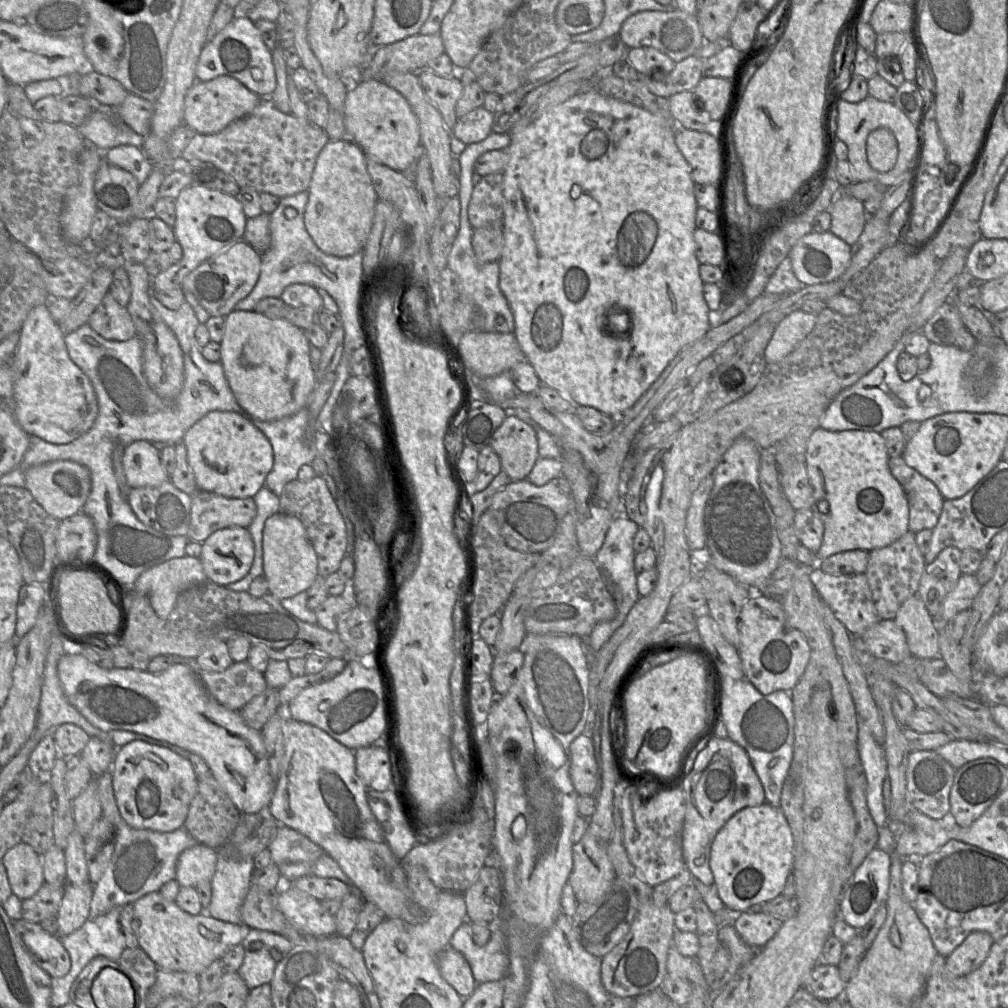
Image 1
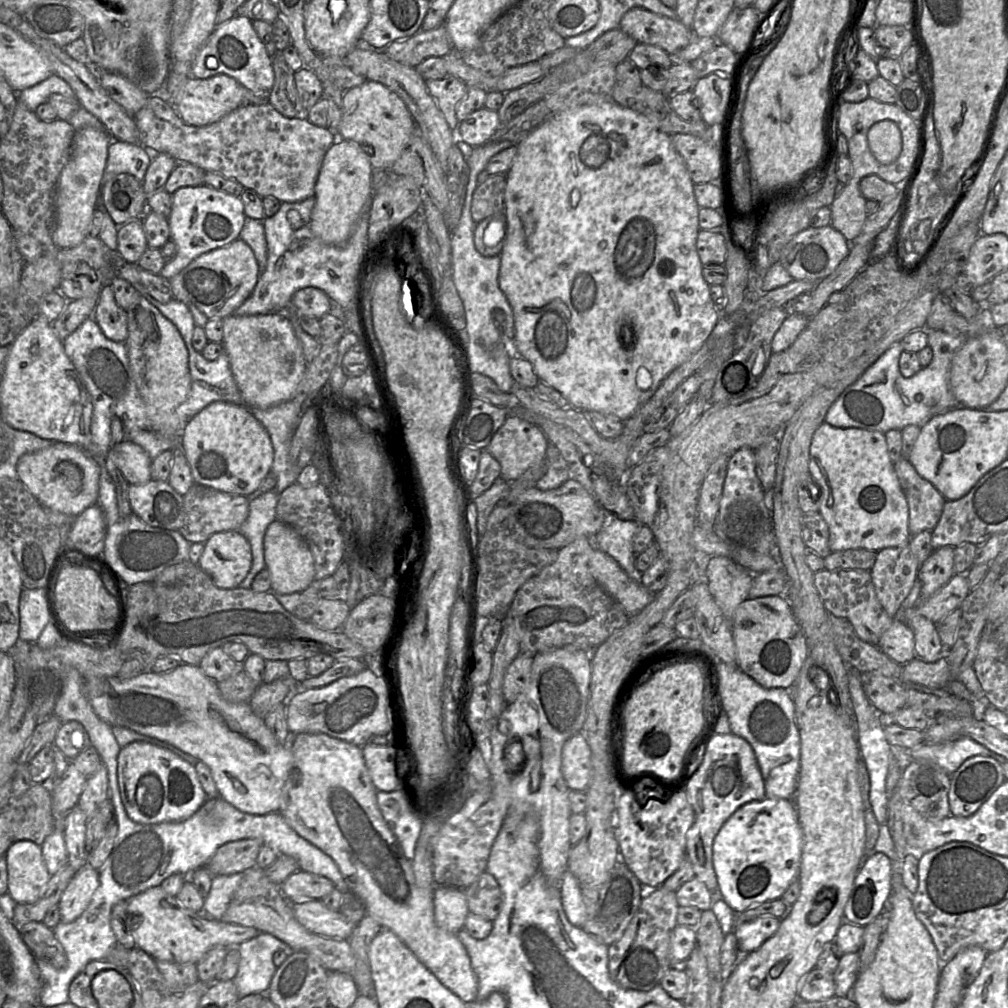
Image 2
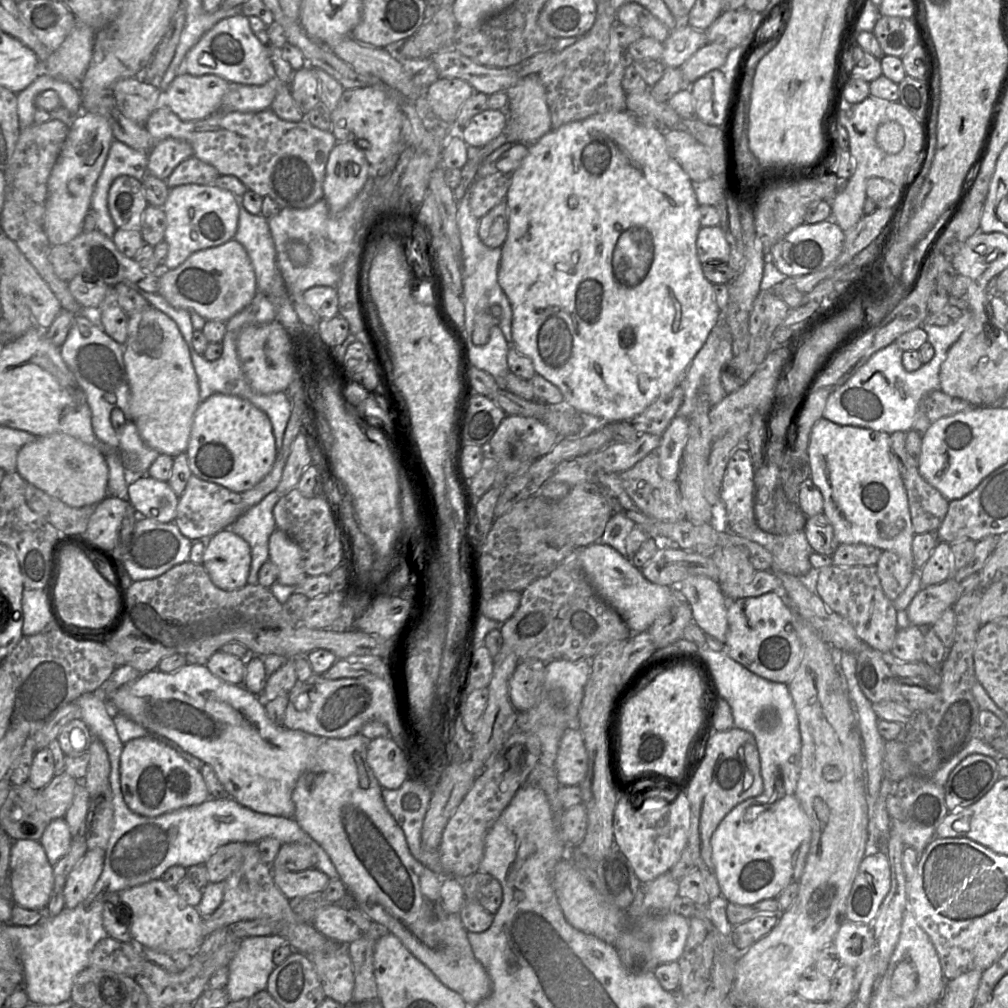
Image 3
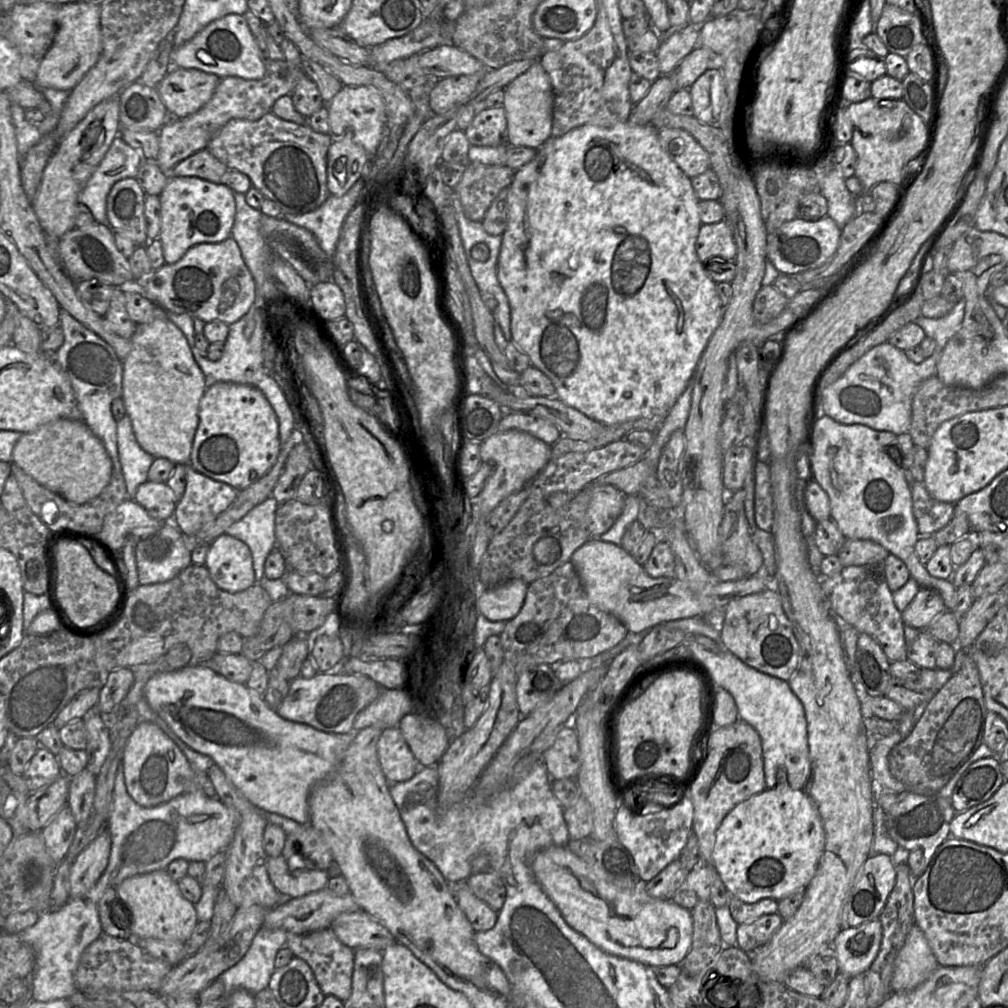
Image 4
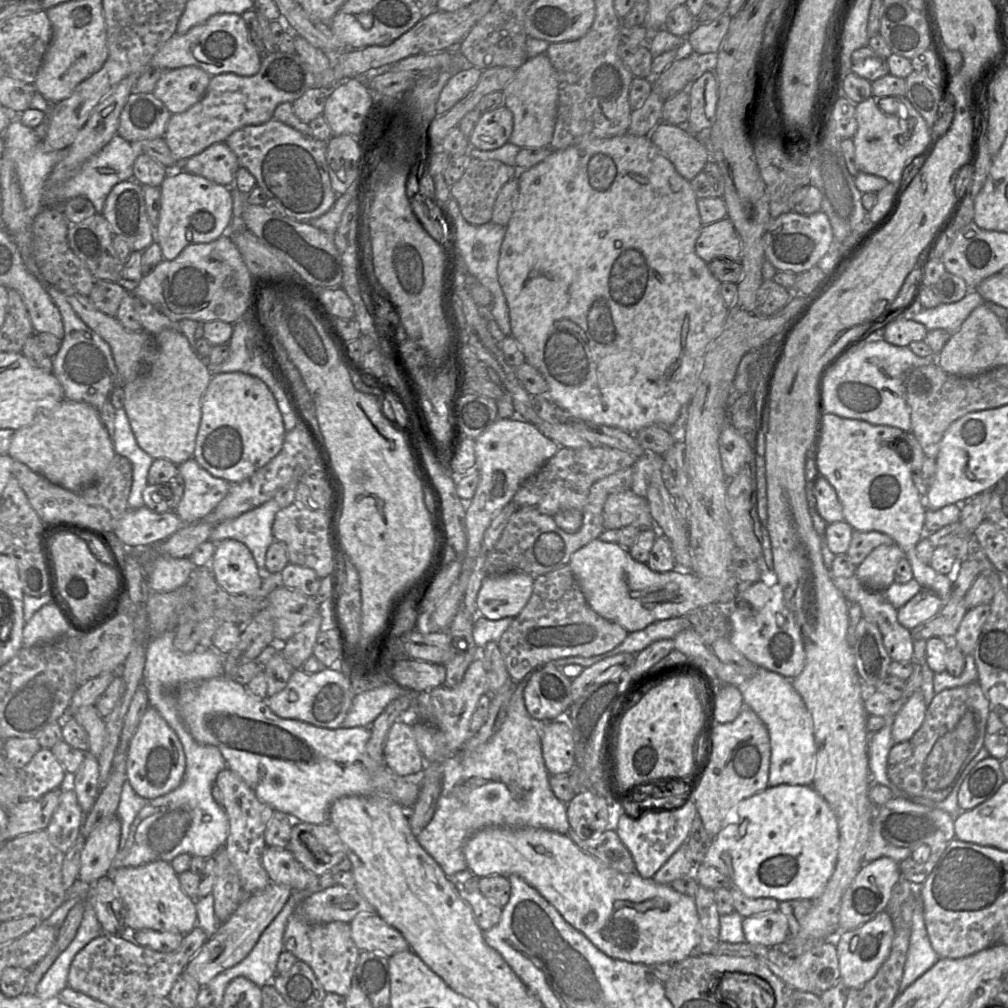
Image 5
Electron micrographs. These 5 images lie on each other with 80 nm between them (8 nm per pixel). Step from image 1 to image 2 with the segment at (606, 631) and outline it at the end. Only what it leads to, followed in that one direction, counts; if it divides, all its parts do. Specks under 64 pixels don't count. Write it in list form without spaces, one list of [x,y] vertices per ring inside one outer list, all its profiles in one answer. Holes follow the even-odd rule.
[[[608,517],[607,523],[594,537],[595,547],[614,558],[626,574],[636,581],[640,581],[642,572],[635,568],[632,539],[639,525],[636,521]]]

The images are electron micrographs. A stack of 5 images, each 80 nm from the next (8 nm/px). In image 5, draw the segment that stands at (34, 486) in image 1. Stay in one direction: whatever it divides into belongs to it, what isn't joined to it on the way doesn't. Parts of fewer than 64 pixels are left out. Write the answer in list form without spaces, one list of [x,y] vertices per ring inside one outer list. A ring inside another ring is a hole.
[[[67,399],[40,412],[31,424],[15,431],[7,453],[51,483],[74,492],[97,481],[115,454],[113,441],[97,409],[88,403]]]

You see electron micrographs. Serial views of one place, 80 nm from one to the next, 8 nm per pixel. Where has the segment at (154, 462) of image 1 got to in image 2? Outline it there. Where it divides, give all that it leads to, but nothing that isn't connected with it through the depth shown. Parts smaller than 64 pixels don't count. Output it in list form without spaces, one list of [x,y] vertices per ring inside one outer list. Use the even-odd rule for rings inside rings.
[[[128,439],[112,446],[106,458],[117,465],[130,485],[144,484],[152,479],[152,459],[141,446]]]

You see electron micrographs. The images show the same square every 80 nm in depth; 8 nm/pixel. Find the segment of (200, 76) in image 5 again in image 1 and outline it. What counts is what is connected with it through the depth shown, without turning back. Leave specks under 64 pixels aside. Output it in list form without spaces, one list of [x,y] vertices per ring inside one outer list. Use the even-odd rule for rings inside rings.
[[[222,75],[206,82],[196,81],[185,97],[184,123],[198,133],[214,134],[220,132],[232,122],[250,114],[263,98],[269,97],[260,97],[254,94],[241,82],[230,76]]]

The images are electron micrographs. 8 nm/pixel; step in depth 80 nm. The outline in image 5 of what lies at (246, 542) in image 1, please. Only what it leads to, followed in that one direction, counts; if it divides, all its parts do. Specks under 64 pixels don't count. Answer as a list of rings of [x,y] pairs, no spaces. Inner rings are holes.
[[[237,540],[216,543],[209,564],[216,582],[226,592],[235,595],[258,595],[262,576],[249,548]]]

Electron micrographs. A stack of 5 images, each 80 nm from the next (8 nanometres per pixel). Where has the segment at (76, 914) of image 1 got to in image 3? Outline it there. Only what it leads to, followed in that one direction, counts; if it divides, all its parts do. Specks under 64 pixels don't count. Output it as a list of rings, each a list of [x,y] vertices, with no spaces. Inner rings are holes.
[[[105,849],[88,850],[70,872],[63,890],[65,908],[75,908],[92,892],[102,874],[105,856]]]

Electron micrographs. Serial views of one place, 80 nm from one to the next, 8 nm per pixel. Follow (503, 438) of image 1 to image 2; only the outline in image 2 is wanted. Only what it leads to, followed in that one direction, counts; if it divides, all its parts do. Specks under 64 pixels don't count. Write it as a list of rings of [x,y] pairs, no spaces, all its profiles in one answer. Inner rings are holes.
[[[509,415],[486,450],[499,462],[501,477],[511,483],[544,460],[547,445],[548,439],[540,428]]]

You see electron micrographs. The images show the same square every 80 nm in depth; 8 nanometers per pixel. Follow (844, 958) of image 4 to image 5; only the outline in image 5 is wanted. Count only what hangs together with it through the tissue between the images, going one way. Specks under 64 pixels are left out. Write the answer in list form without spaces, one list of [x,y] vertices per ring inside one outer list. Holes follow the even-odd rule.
[[[886,910],[855,929],[842,930],[835,940],[840,968],[840,981],[848,989],[862,989],[875,976],[889,956],[893,938],[893,921]]]

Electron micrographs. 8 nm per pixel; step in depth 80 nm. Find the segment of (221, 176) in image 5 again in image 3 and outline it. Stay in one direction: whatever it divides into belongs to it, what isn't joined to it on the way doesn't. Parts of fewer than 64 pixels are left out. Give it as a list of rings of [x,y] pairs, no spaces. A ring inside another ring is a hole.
[[[191,156],[172,171],[166,182],[169,189],[185,184],[210,185],[219,176],[214,166]]]

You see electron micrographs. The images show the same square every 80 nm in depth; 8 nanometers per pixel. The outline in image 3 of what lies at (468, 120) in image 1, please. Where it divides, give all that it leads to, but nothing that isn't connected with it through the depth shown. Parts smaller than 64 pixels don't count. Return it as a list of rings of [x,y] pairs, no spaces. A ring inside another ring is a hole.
[[[486,109],[471,118],[458,134],[467,146],[481,148],[499,136],[508,123],[508,114],[504,110]]]

